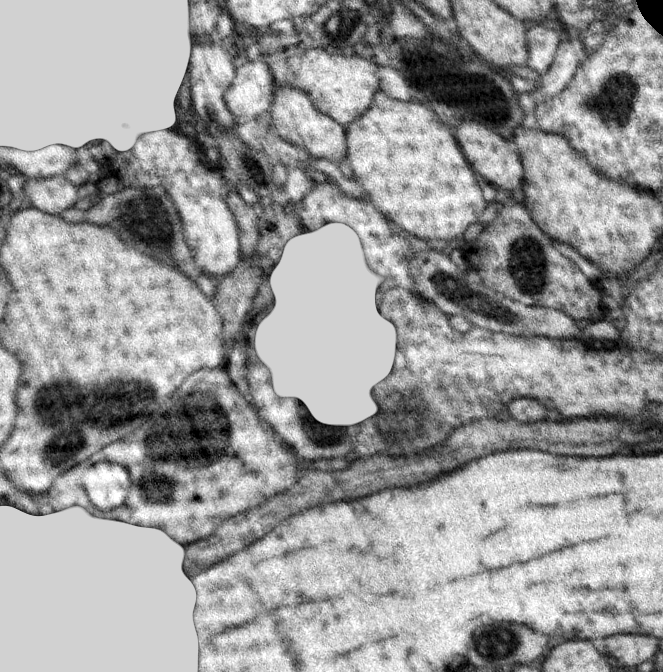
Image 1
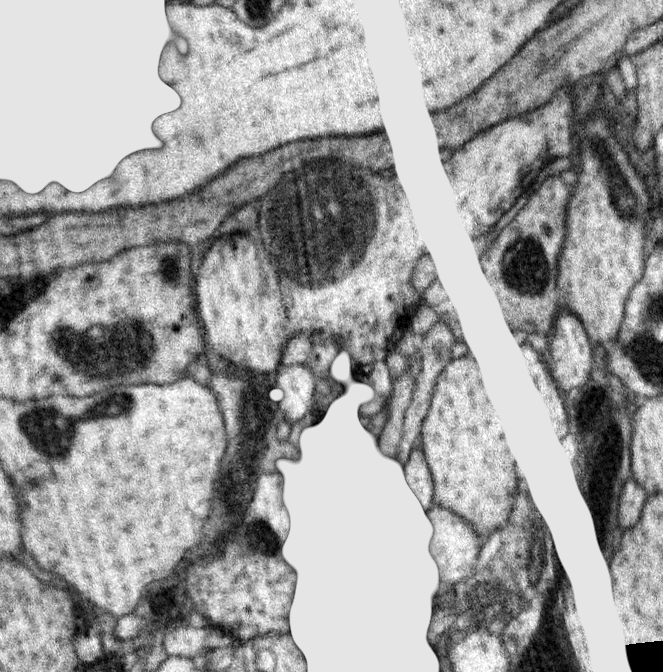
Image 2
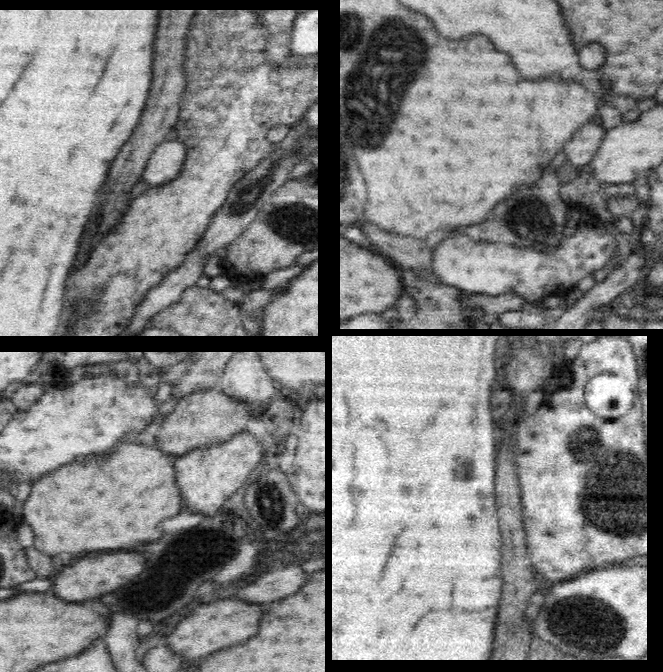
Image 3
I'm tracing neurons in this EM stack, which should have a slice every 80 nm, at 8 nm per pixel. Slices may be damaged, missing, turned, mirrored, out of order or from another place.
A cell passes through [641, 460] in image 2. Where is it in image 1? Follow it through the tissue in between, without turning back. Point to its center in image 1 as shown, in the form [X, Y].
[488, 30]

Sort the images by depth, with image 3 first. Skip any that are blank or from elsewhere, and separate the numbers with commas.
3, 1, 2

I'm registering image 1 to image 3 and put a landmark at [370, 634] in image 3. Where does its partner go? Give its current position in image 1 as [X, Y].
[427, 595]

